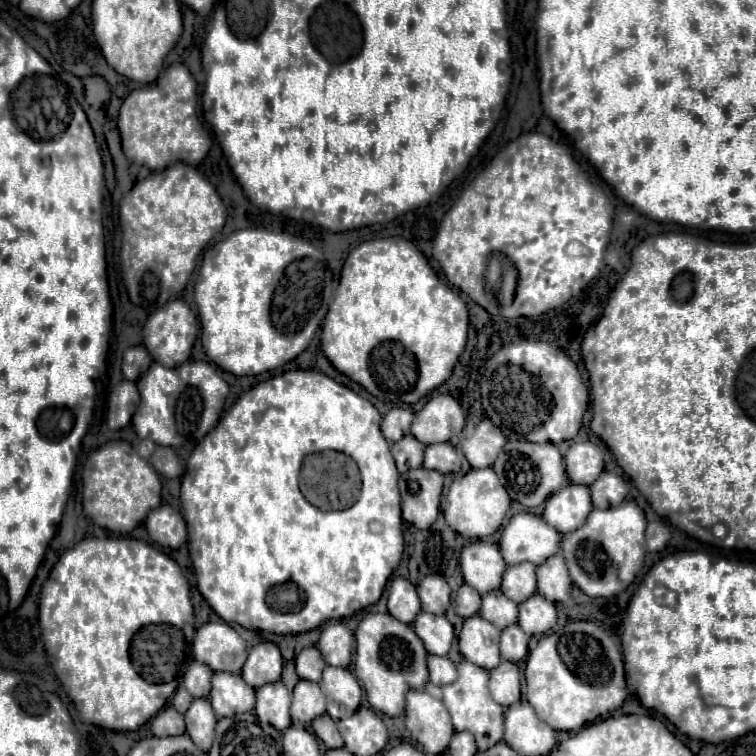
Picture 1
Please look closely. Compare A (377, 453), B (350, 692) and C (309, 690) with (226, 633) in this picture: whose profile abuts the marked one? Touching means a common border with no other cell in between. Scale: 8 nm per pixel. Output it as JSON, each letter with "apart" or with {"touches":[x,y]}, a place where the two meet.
{"A":{"touches":[225,621]},"B":"apart","C":"apart"}

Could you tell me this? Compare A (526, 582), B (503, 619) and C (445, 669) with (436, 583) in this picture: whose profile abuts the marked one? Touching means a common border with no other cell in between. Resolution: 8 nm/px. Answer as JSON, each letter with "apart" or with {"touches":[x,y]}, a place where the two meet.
{"A":"apart","B":"apart","C":"apart"}

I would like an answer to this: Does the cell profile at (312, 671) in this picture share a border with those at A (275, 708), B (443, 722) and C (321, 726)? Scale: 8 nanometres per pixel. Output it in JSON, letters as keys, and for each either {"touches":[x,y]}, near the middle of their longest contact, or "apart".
{"A":"apart","B":"apart","C":"apart"}

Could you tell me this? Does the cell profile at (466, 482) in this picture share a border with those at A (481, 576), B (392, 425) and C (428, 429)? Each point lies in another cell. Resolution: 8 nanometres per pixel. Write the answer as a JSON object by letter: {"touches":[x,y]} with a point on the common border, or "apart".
{"A":{"touches":[479,538]},"B":"apart","C":"apart"}

